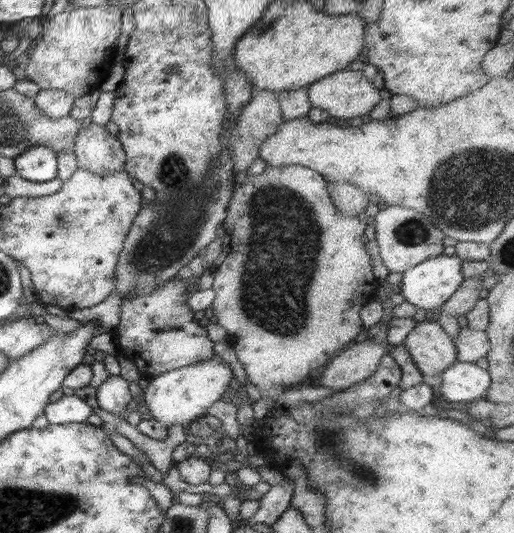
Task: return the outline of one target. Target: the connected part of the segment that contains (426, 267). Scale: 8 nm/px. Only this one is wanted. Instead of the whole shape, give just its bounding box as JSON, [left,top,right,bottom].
[400,254,461,311]

